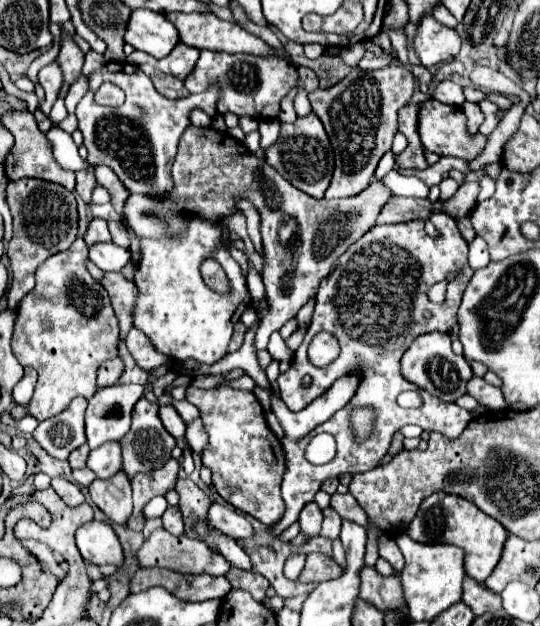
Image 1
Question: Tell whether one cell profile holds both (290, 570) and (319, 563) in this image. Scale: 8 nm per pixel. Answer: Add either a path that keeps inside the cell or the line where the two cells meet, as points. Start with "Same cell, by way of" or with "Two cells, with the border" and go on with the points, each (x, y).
Two cells, with the border (298, 579), (298, 577), (301, 575), (301, 572), (304, 570), (306, 564), (306, 556)

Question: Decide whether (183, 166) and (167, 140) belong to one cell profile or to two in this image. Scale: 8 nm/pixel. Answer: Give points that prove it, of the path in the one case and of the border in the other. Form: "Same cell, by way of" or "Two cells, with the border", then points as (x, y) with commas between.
Two cells, with the border (132, 193), (160, 197), (165, 197), (168, 194), (168, 191), (173, 187), (171, 168), (174, 157), (177, 155), (178, 143), (189, 124)

